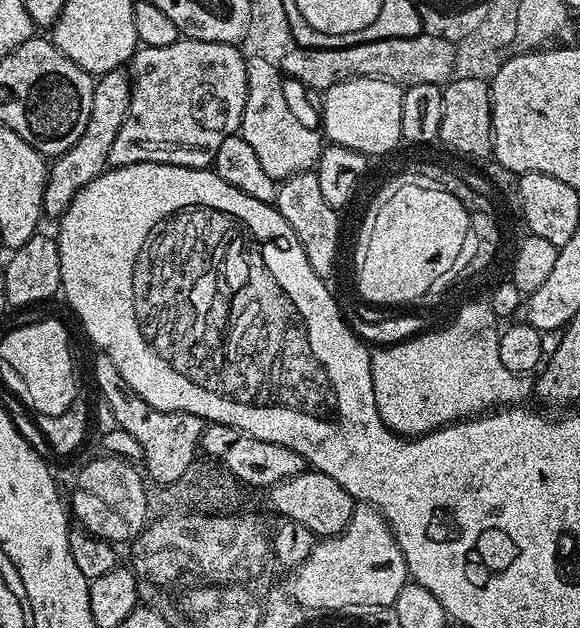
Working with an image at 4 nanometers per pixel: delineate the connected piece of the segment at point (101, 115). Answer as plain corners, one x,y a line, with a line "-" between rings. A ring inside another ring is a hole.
124,69
108,71
95,80
90,101
90,121
86,121
86,133
66,149
66,153
55,156
54,162
48,168
48,180
44,186
44,215
59,220
66,213
70,201
94,177
108,170
108,154
110,145
114,145
114,137
118,137
118,129
122,129
122,121
126,121
126,113
130,109
130,93
132,81
129,72

